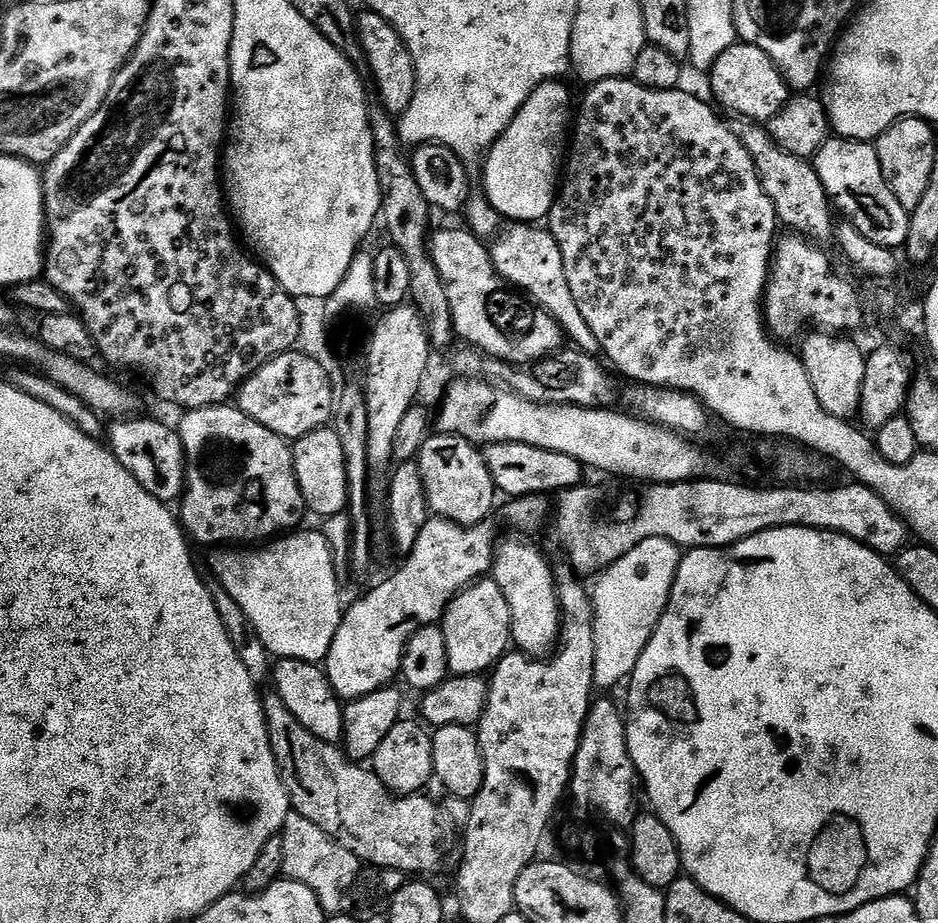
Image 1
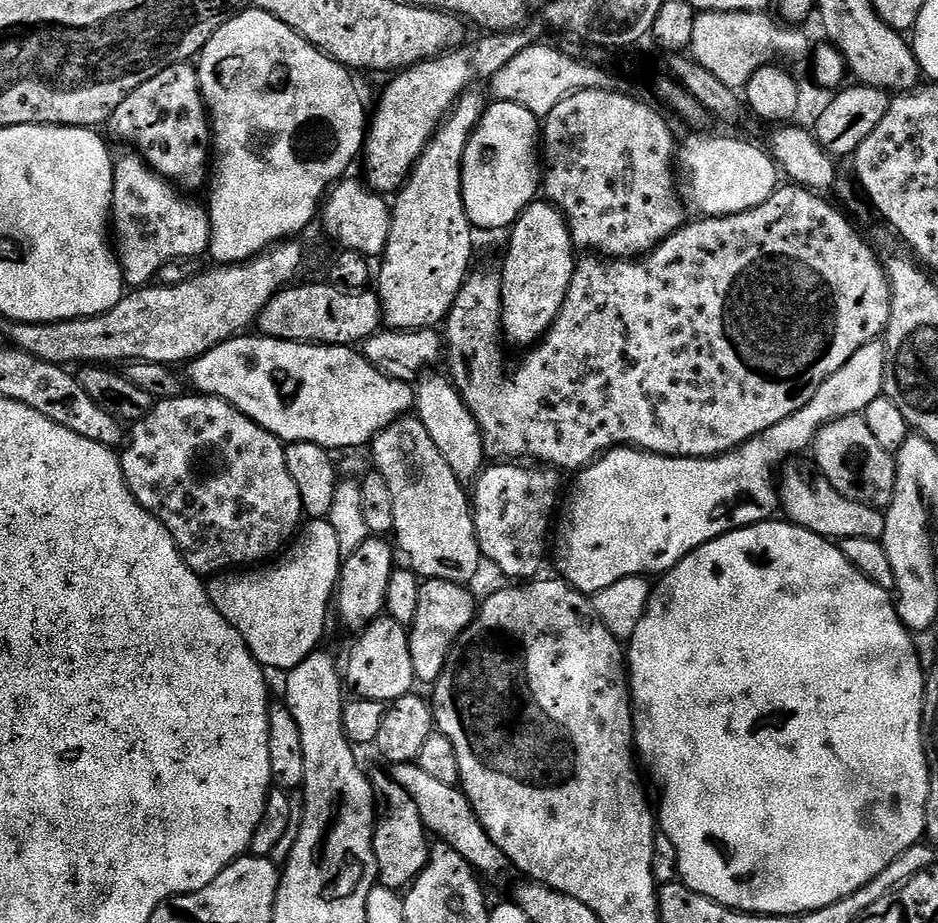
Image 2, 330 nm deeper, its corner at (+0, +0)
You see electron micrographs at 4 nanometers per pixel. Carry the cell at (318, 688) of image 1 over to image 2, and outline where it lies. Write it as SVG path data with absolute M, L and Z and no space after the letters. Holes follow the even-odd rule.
M416 762L391 765L390 775L402 786L402 790L406 790L406 794L410 794L429 833L439 843L449 844L481 877L496 876L503 868L509 867L508 859L504 857L502 850L498 850L490 834L486 834L472 803L468 800L468 795L457 785L438 782L438 778L426 774L426 770L422 770Z

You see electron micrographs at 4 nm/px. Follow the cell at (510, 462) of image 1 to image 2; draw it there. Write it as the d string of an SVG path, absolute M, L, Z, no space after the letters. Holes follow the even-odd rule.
M241 334L232 339L214 346L206 354L196 357L187 365L186 380L192 384L197 393L202 396L214 396L218 400L225 400L230 406L234 406L242 414L246 414L258 426L262 426L270 434L274 434L282 442L301 440L302 442L314 442L318 446L329 450L336 448L348 448L344 450L360 450L360 447L371 445L380 432L386 431L394 421L407 417L416 407L416 393L413 385L407 380L392 380L386 374L382 374L372 365L355 347L342 344L299 344L293 340L275 340L269 336L259 334Z

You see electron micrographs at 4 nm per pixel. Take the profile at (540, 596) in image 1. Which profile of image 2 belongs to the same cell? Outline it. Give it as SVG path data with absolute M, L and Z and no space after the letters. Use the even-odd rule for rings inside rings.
M425 375L414 388L416 393L415 415L422 422L422 426L426 426L426 434L434 438L434 446L442 450L442 458L450 462L450 470L454 470L461 484L471 485L486 467L482 430L474 414L470 414L461 389L457 388L447 375L444 375L445 377L427 376Z

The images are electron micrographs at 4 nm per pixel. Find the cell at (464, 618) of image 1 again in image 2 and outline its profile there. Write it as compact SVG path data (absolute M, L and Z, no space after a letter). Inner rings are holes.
M424 580L421 583L418 614L408 634L414 674L421 685L424 683L432 686L439 680L457 638L468 629L470 622L476 616L478 600L475 600L468 591L469 589L463 584L445 580Z

